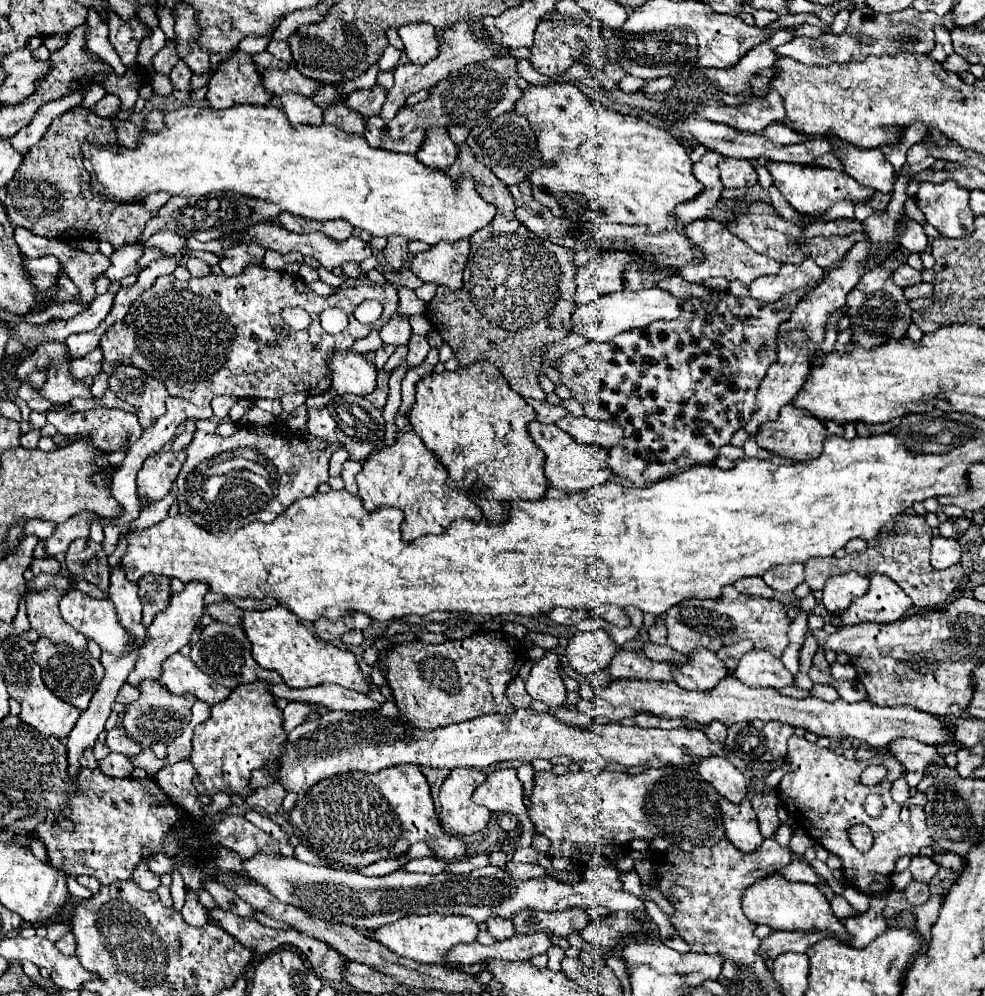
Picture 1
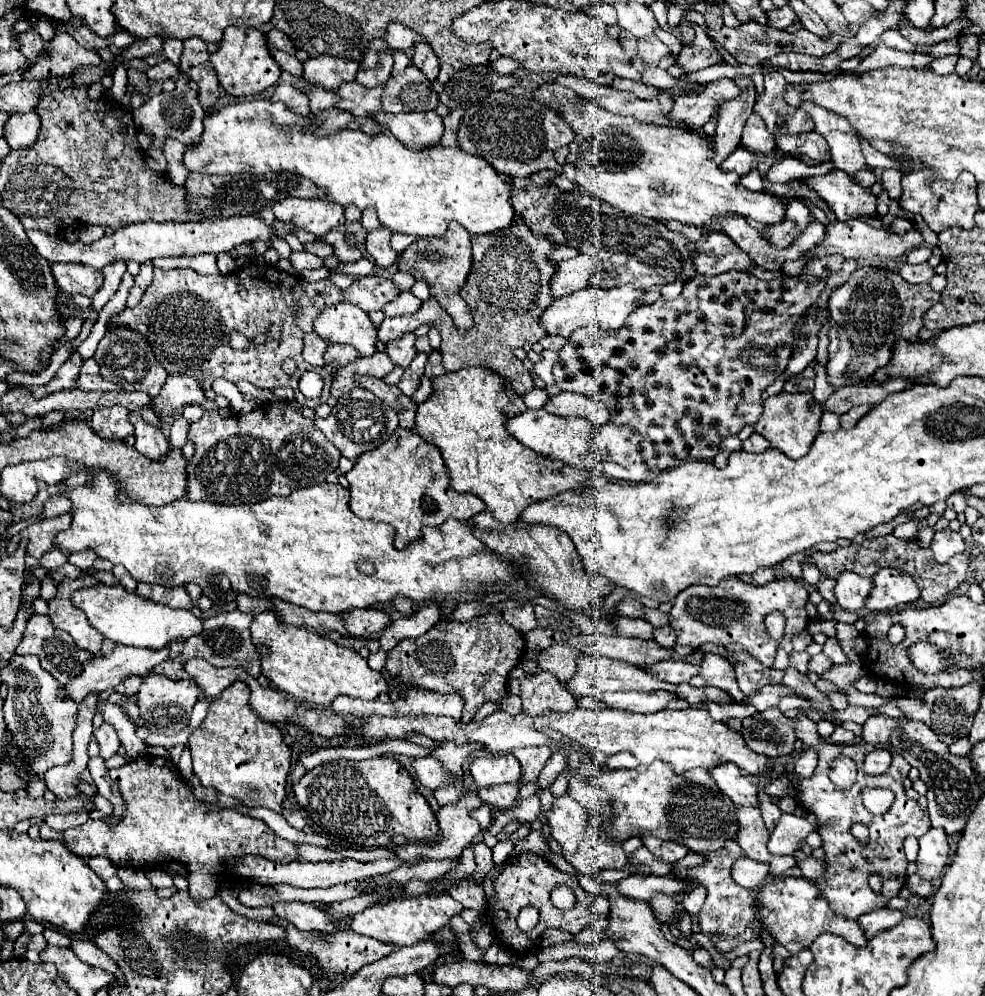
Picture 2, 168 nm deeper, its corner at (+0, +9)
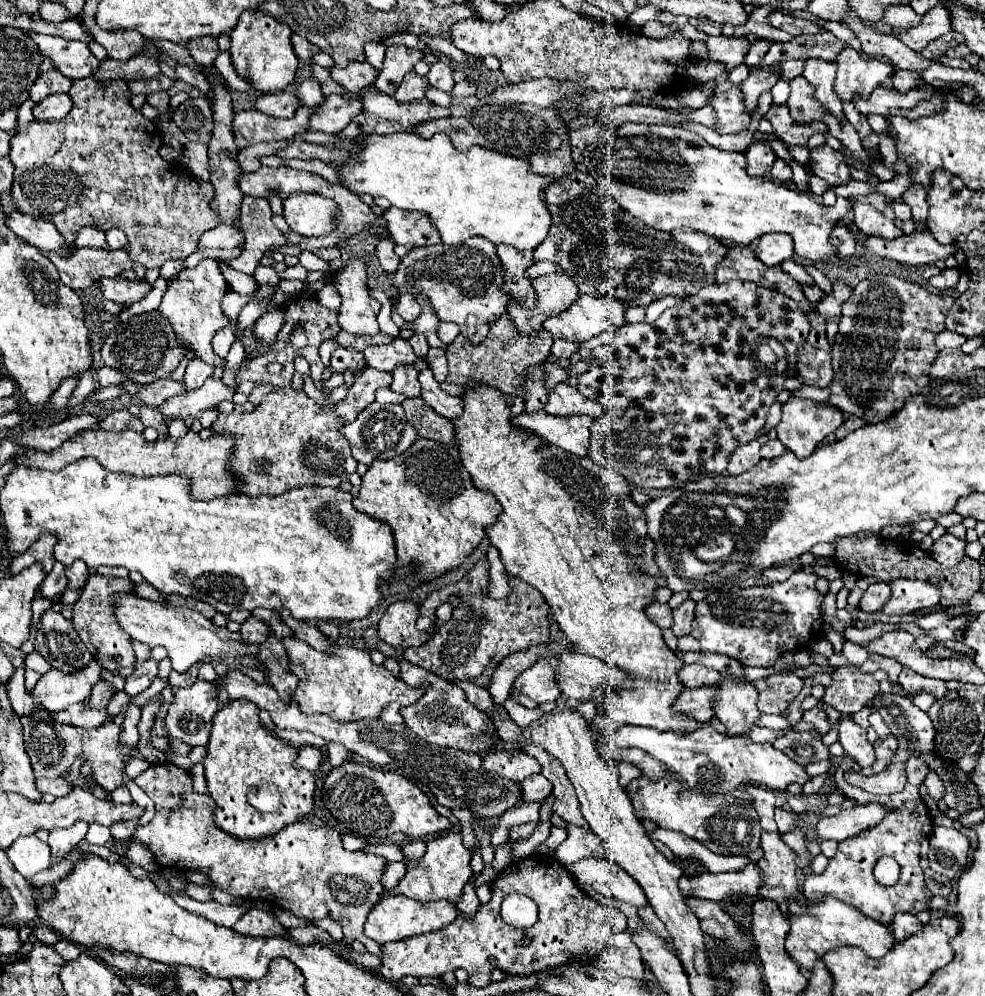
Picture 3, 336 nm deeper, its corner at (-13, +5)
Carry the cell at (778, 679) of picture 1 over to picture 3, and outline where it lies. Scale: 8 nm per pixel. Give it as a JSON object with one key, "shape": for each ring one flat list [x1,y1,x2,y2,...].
{"shape":[[843,715,839,723,839,743,843,745,845,753,859,763,859,767,871,767,875,761,873,743,867,741,865,729,853,723,847,715]]}

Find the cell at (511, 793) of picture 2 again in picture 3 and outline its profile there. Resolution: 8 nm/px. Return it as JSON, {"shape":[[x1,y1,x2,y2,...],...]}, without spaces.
{"shape":[[541,773,525,779,521,783,521,787,523,787,523,799,525,801,541,801,541,799,545,799,553,791,551,781,547,777,543,777]]}

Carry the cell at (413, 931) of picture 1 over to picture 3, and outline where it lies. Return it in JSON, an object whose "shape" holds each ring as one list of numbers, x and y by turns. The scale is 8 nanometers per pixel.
{"shape":[[391,895,391,897,381,899,379,905,371,909,371,913,367,915,363,933,369,939,373,939,379,945,383,945,383,943,401,941,401,939,407,939,407,937,413,937,413,935,429,933,433,929,441,929,443,925,449,925,455,917,457,917,455,907,451,903,447,903,447,901,419,903,419,901,413,901,413,899,405,897,405,895]]}

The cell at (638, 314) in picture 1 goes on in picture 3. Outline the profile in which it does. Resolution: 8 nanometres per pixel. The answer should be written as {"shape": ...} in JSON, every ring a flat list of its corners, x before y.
{"shape":[[579,295,573,307,543,321,553,337,583,343,607,329,619,329,625,323,625,305,621,301]]}

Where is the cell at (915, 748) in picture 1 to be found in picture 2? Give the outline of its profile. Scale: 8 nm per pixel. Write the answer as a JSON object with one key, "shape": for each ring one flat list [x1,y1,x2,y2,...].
{"shape":[[878,715,878,717,870,717,864,723,864,731,862,731,862,739,866,743,888,743,890,741,890,733,898,727,896,719,888,717,888,715]]}

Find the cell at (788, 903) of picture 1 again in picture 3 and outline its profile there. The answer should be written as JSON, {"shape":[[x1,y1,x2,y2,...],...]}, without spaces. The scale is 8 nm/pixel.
{"shape":[[827,897,823,903,811,903,809,907,791,903,789,905,789,923,791,923,791,931,787,935,785,949,787,949,789,957,807,971,813,969,813,963,817,959,821,959,823,955,827,955,829,951,833,951,837,947,851,945,851,947,863,949,869,957,883,957,895,945,893,933,887,925,883,925,871,917,865,917,851,905,845,905,843,901,837,901,833,897]]}

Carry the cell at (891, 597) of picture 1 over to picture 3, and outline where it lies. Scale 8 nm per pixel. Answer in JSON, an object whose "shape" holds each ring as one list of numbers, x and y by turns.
{"shape":[[897,579,891,581,891,599,881,609,885,615,905,615,921,609,937,607,941,601,941,591,927,581]]}

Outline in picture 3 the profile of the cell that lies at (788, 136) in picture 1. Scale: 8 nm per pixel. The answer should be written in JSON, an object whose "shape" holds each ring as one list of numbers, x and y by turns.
{"shape":[[821,145,811,151,811,171,813,175,825,179,829,185,845,185,851,181,849,167,843,161,839,151,833,151,829,145]]}

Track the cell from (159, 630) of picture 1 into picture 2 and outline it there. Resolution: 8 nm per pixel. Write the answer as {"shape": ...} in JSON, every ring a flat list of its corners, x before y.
{"shape":[[117,644,116,649,108,657,96,657,94,661,84,665,84,671,80,677,76,677,72,683,68,683,64,689,64,695,72,697,76,703,80,703,88,693,102,693,110,687,116,687,124,679,136,675,136,677,146,677,156,665,160,665,168,657,168,647,164,649,140,649,140,647,126,646]]}

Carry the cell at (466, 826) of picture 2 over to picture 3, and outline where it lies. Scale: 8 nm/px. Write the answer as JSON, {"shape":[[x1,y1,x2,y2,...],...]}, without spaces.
{"shape":[[447,833,443,837,431,839,427,843,427,851,421,857,421,861,415,867,407,869,407,875,399,881,399,885,395,887,393,893,403,893,411,899,417,901,449,901,451,905,457,905,461,901,463,895,463,885,469,881,471,877,471,853,469,849,465,849,461,835,459,833]]}

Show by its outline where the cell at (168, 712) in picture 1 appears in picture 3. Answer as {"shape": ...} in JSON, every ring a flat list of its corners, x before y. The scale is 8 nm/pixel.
{"shape":[[197,679,191,687,175,689,175,701,169,707,165,725,171,737,187,745,207,745,211,719,219,711,219,699,213,683]]}

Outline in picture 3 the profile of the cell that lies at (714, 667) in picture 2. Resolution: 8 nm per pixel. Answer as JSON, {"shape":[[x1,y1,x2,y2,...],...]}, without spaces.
{"shape":[[723,679,717,689,715,715,727,727,727,735,747,735,757,725,757,689,753,683]]}

